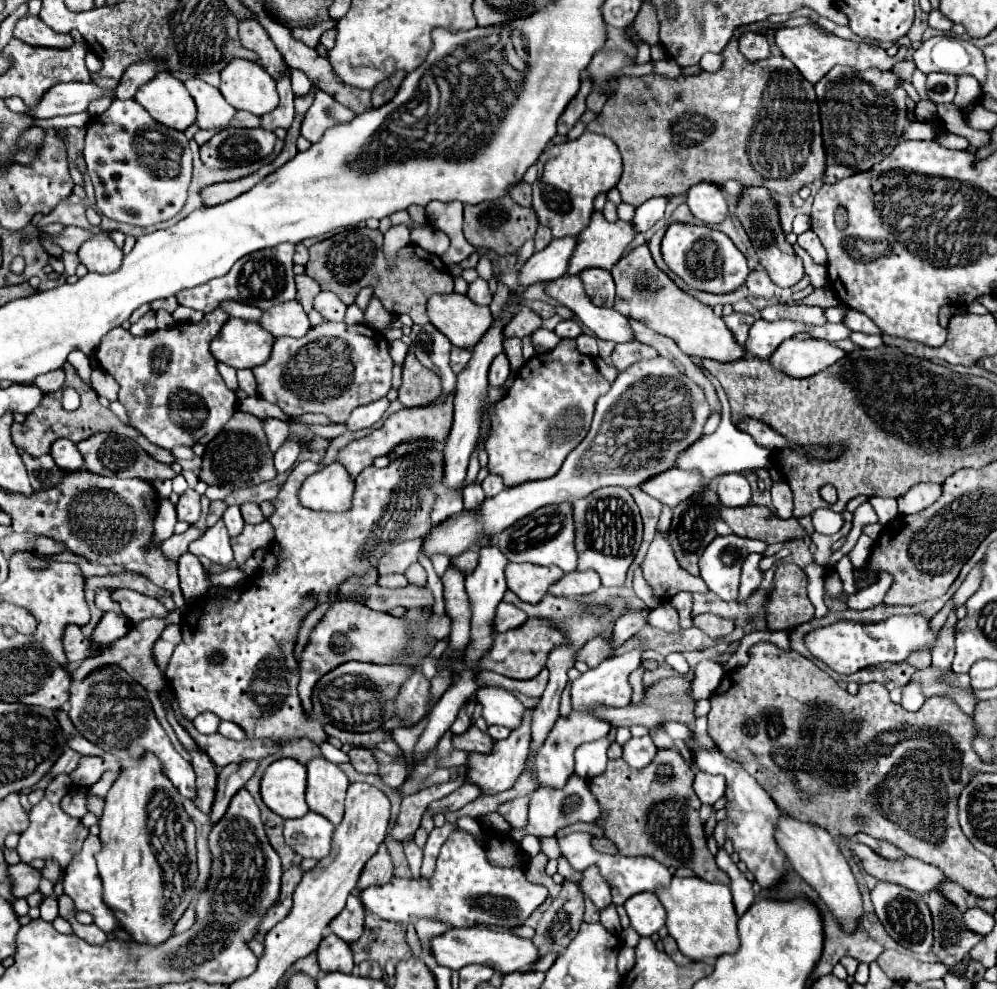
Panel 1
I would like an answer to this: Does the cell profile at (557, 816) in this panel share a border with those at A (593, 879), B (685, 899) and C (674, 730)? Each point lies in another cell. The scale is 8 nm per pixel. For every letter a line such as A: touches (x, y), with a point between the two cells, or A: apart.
A: apart
B: apart
C: apart

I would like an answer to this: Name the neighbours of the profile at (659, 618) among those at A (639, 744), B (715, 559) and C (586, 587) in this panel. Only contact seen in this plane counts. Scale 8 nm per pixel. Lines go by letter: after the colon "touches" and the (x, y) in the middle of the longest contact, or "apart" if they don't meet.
A: apart
B: apart
C: apart

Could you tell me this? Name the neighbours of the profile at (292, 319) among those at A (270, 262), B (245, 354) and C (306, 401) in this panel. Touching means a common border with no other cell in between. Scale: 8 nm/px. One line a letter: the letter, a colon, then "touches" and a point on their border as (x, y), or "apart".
A: touches (278, 304)
B: touches (265, 329)
C: touches (294, 336)

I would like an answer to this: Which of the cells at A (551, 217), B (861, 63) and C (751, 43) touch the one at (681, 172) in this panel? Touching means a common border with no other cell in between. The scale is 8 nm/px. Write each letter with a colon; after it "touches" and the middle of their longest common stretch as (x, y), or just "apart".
A: touches (617, 148)
B: touches (796, 68)
C: touches (745, 58)

